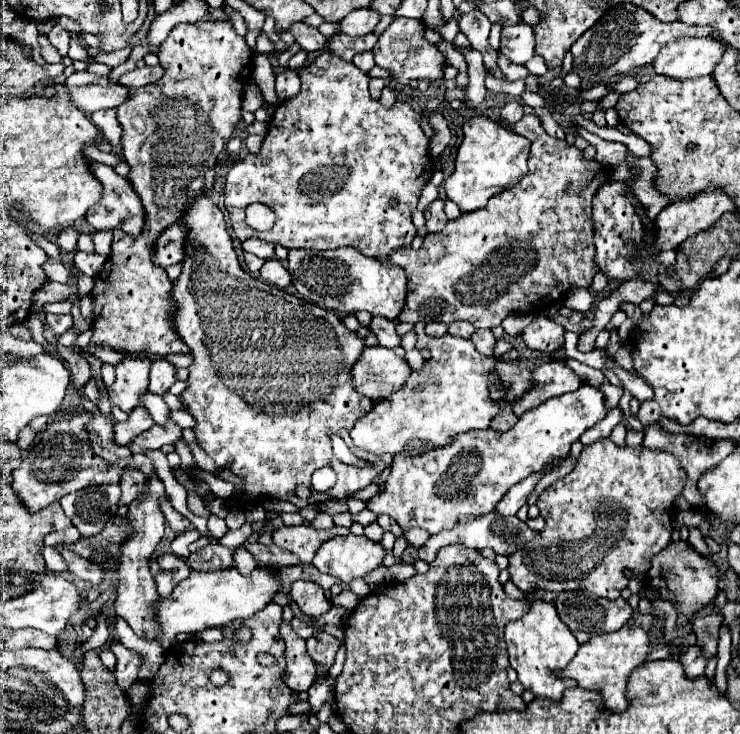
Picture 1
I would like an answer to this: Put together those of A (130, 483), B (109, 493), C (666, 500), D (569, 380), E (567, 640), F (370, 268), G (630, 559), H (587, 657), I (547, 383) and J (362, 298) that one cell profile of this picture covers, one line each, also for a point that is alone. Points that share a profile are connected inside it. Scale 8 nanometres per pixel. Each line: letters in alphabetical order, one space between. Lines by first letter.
A
B
C G
D I
E
F J
H

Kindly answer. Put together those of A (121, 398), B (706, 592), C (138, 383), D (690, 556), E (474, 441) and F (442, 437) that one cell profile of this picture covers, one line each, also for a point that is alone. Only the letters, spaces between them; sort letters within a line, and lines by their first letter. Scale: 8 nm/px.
A C
B D
E
F

